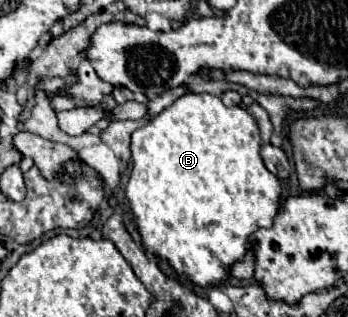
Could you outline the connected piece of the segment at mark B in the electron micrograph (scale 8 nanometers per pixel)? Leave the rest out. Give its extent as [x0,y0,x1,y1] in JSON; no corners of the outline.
[125,94,281,286]

